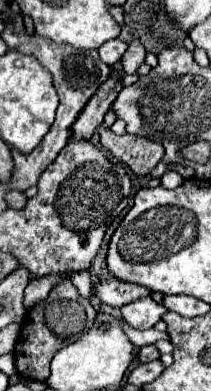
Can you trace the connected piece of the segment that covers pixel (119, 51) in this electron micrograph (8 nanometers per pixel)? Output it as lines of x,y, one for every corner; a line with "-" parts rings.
111,39
109,43
103,43
97,51
99,51
101,61
111,67
111,65
115,65
117,61
121,61
123,53
127,51
127,43
123,43
121,39

